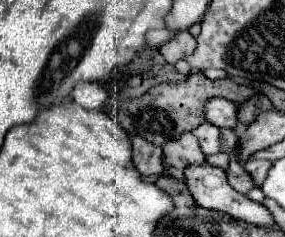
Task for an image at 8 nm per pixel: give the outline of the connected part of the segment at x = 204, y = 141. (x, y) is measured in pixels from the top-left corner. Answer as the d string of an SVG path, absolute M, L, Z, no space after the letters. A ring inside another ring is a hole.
M203 122L197 128L193 128L191 132L199 140L199 146L201 146L203 154L217 154L219 152L219 130L215 126Z

